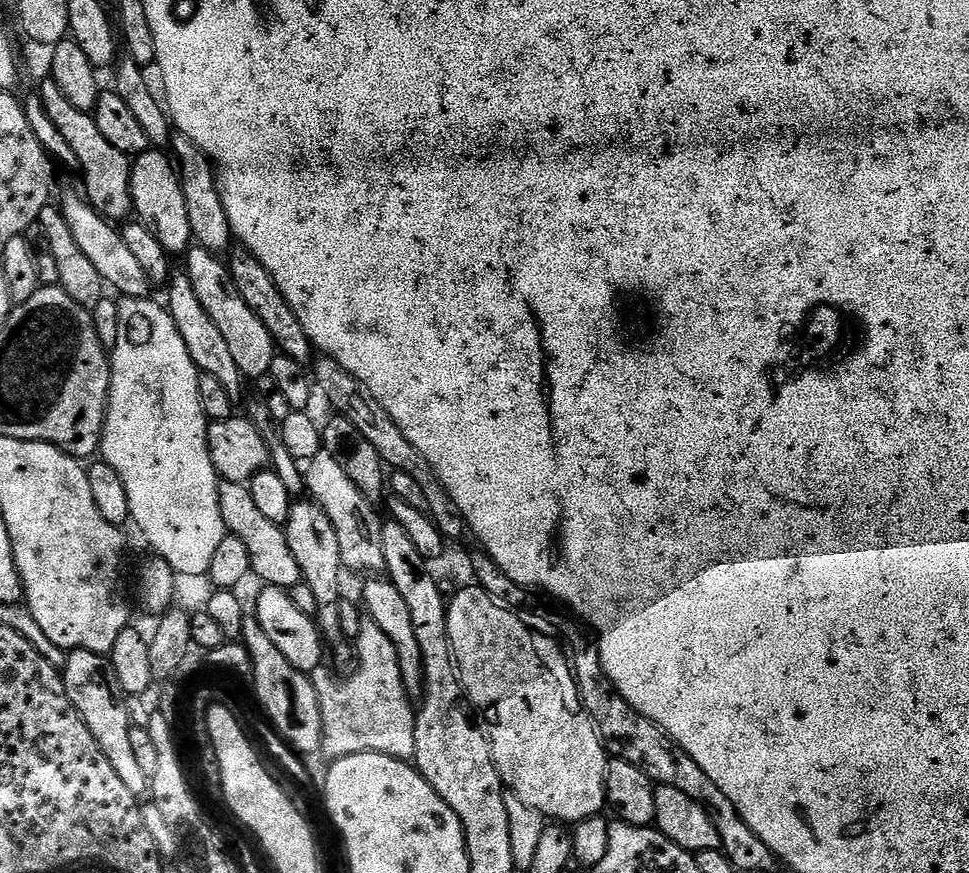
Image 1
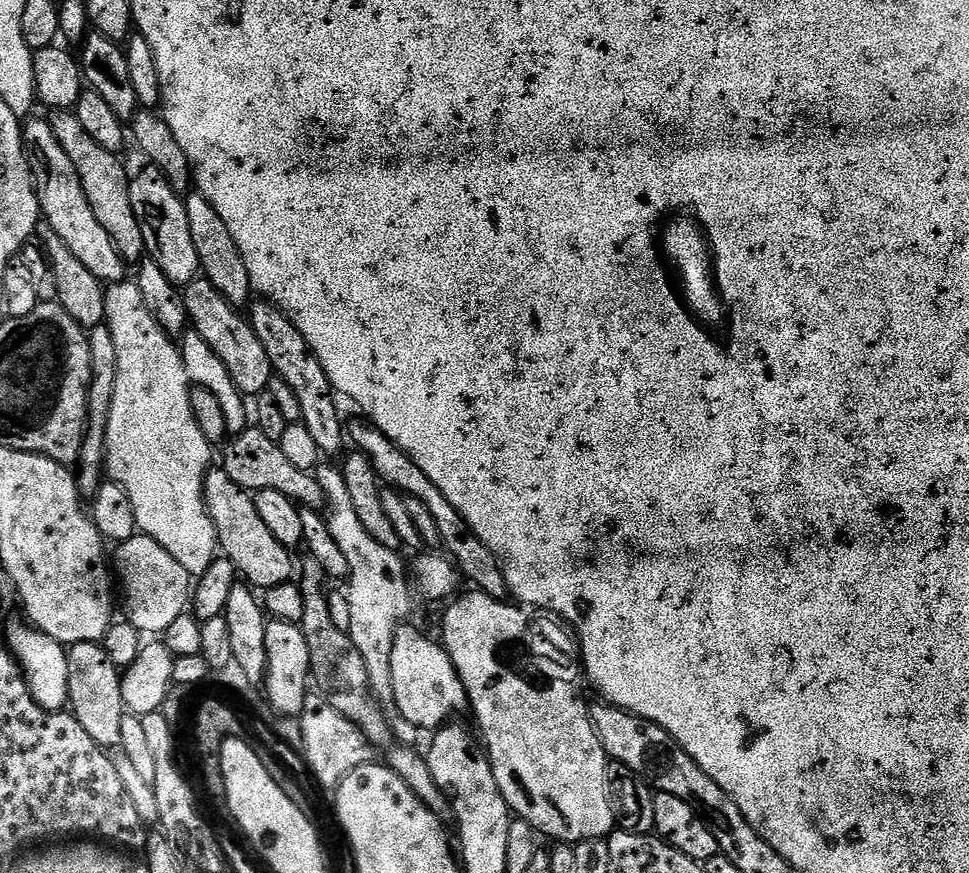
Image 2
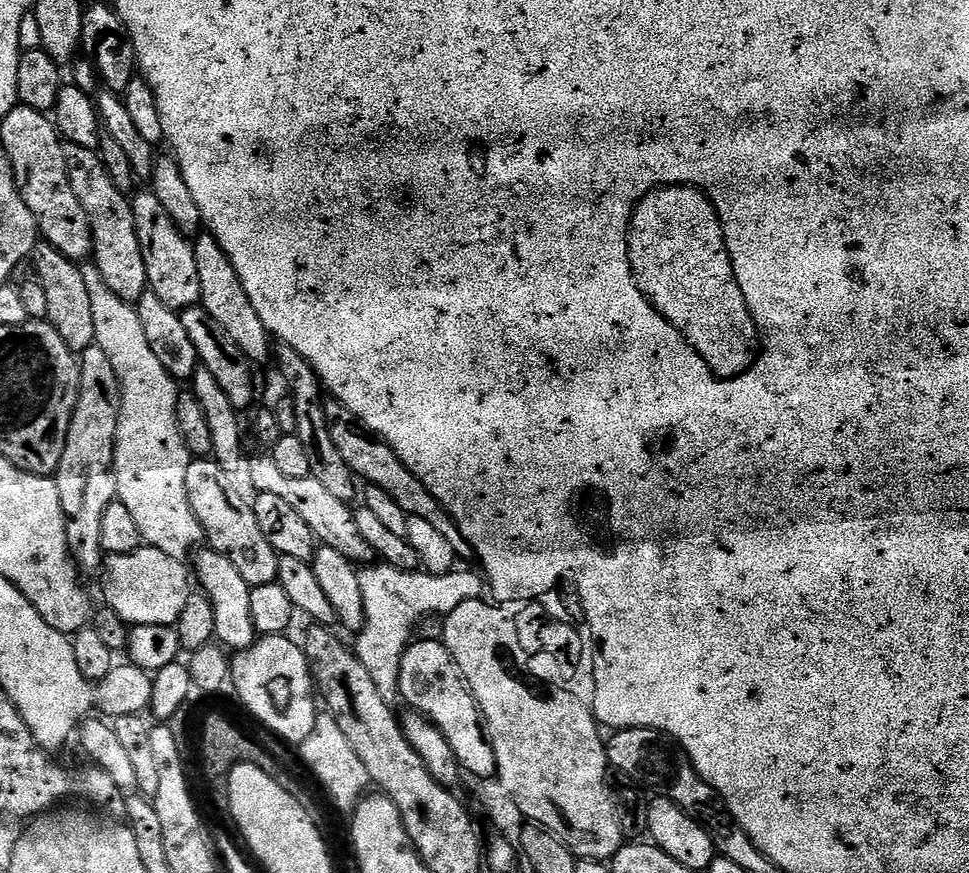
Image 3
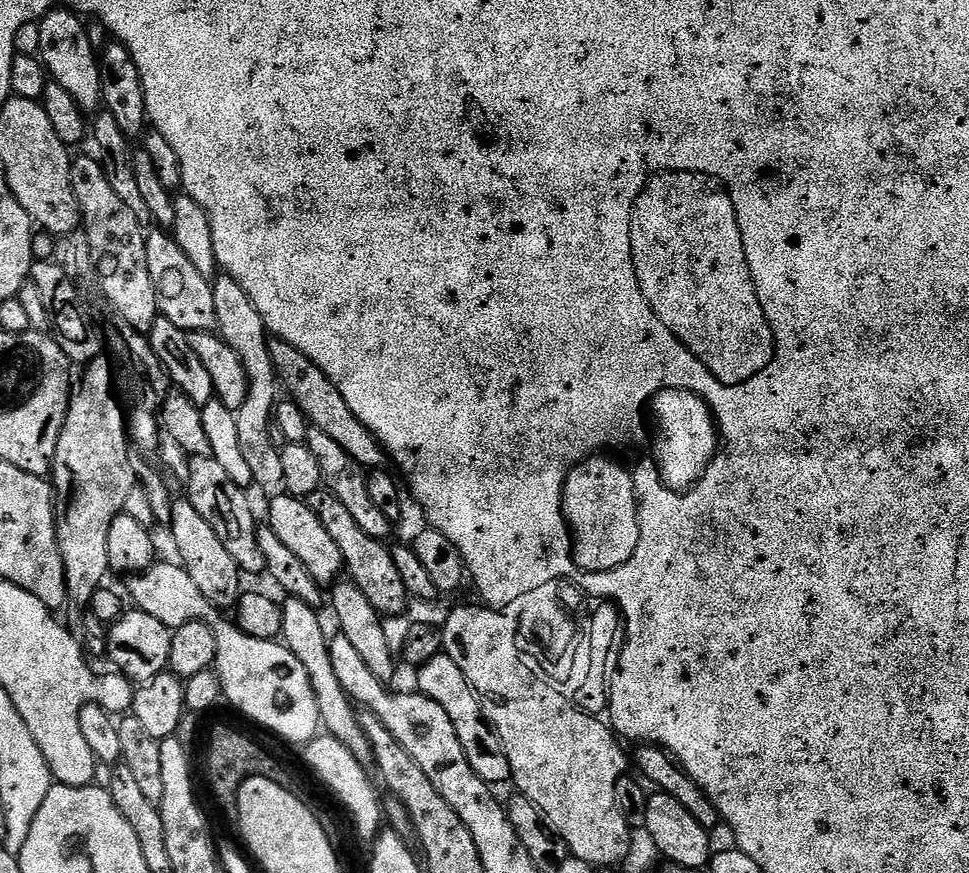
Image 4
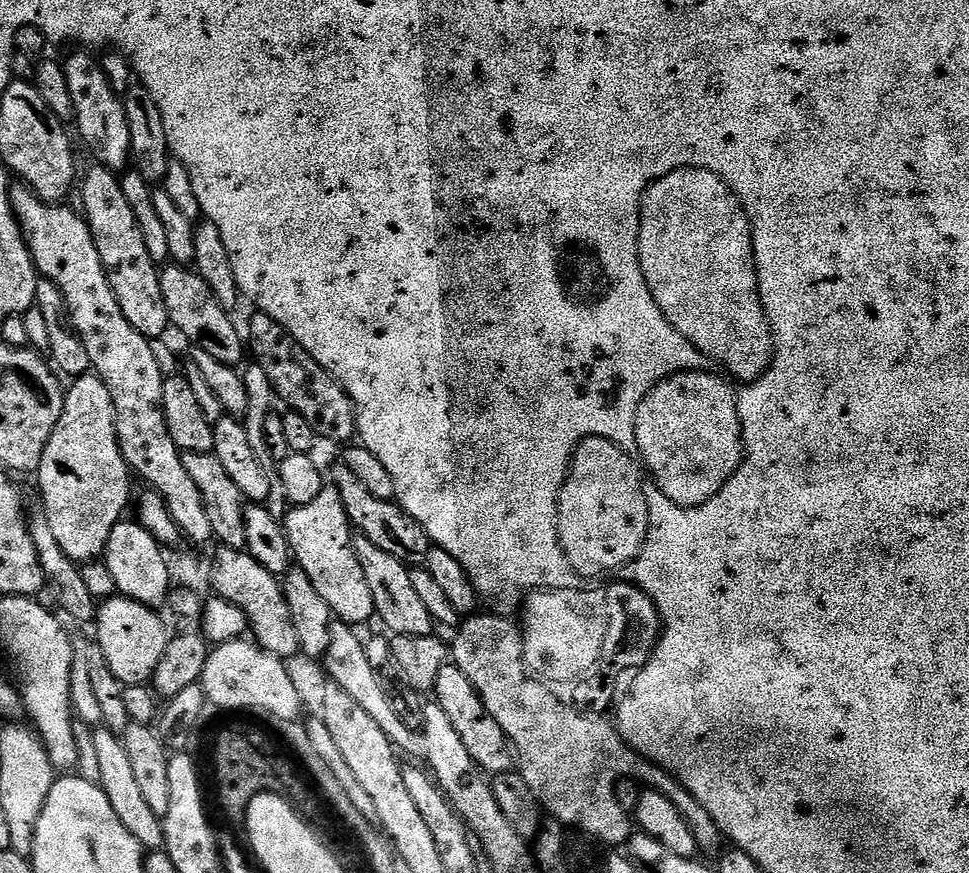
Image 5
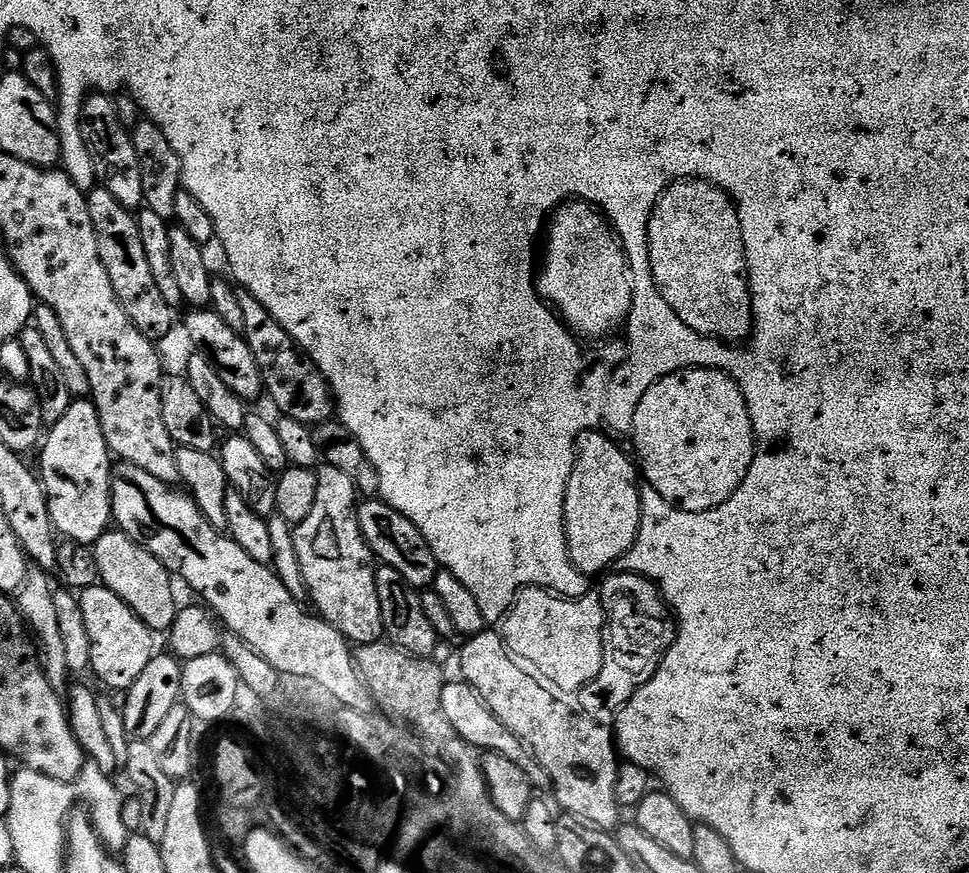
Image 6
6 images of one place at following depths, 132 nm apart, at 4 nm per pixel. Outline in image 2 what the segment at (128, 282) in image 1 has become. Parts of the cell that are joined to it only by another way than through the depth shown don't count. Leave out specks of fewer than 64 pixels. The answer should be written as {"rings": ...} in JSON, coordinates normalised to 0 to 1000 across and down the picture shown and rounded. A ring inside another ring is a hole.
{"rings":[[[33,135],[24,143],[25,174],[29,178],[29,189],[33,196],[33,212],[37,215],[37,226],[41,233],[41,246],[44,255],[50,257],[56,268],[101,318],[104,325],[123,325],[129,320],[130,300],[118,286],[118,277],[114,277],[114,268],[105,263],[101,250],[97,250],[97,241],[93,241],[93,231],[89,231],[89,222],[83,212],[80,199],[74,196],[72,181],[68,181],[68,172],[60,167],[60,158],[56,158],[56,149],[49,136]]]}

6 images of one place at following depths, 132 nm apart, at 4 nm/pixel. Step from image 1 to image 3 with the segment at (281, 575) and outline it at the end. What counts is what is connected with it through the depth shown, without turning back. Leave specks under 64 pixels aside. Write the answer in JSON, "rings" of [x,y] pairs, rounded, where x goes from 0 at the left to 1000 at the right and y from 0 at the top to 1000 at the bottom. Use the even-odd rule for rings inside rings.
{"rings":[[[202,525],[192,541],[192,566],[196,570],[196,580],[211,604],[211,619],[218,631],[227,637],[237,639],[246,652],[246,658],[259,669],[261,674],[286,668],[287,644],[289,637],[275,621],[275,612],[266,603],[266,593],[262,593],[257,569],[248,565],[244,550],[236,537],[230,536],[222,525]]]}

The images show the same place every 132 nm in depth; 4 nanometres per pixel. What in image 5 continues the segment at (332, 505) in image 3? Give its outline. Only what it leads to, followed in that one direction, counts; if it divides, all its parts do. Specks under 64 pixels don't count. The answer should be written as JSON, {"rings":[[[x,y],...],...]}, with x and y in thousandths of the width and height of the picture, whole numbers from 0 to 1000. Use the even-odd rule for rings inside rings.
{"rings":[[[367,612],[363,616],[363,628],[367,631],[369,644],[374,648],[374,658],[378,662],[378,671],[382,671],[382,680],[386,685],[387,704],[401,719],[405,729],[444,729],[448,724],[448,711],[445,703],[431,685],[431,679],[423,667],[422,647],[411,644],[407,635],[398,635],[398,630],[390,630],[386,621]]]}

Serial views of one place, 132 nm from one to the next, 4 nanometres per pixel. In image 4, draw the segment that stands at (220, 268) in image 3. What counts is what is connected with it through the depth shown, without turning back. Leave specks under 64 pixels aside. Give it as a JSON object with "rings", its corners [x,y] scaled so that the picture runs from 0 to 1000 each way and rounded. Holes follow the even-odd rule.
{"rings":[[[234,314],[224,315],[219,322],[221,332],[221,360],[223,361],[222,379],[250,410],[250,419],[254,419],[254,433],[256,434],[256,450],[254,460],[244,471],[246,483],[246,506],[250,511],[250,520],[254,530],[258,534],[263,558],[273,559],[277,566],[285,566],[290,562],[293,549],[291,548],[291,525],[289,513],[279,502],[279,488],[283,483],[283,473],[287,462],[287,436],[285,420],[279,410],[277,392],[279,381],[270,369],[270,360],[258,346],[258,337],[241,323],[241,318]]]}

